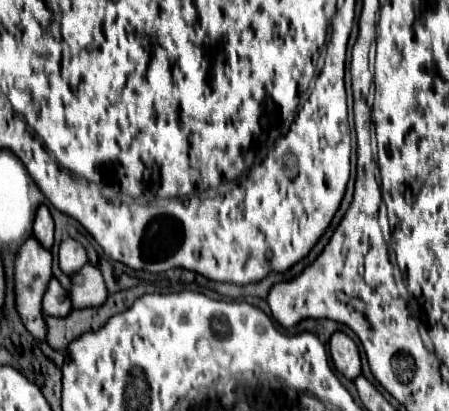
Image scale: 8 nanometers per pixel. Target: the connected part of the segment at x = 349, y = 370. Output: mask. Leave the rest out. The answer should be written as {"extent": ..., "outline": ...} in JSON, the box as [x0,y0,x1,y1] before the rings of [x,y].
{"extent":[330,331,360,379],"outline":[[[338,331],[330,337],[330,355],[336,369],[344,377],[356,379],[360,375],[360,353],[356,343],[346,333]]]}

